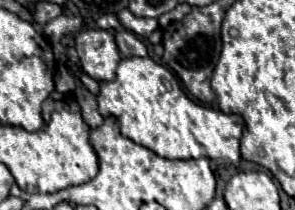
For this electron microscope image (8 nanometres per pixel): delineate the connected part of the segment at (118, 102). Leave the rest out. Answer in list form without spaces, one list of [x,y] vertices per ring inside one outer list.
[[[125,57],[119,61],[113,81],[101,81],[97,93],[99,113],[115,117],[121,135],[155,151],[165,159],[223,159],[225,165],[239,167],[239,139],[243,121],[237,115],[225,115],[193,103],[181,89],[179,79],[151,57]]]

